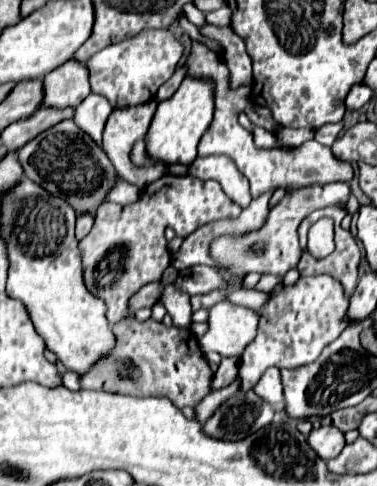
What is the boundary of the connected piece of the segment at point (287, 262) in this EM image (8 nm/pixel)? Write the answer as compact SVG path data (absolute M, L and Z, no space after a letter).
M335 182L335 184L311 184L307 188L297 188L287 192L269 212L265 224L257 232L249 232L243 236L217 236L209 244L209 256L217 260L217 264L235 276L247 276L251 272L259 274L281 274L285 276L291 268L297 266L301 248L297 240L297 228L303 218L307 218L313 210L327 208L331 204L347 204L351 194L349 184Z

